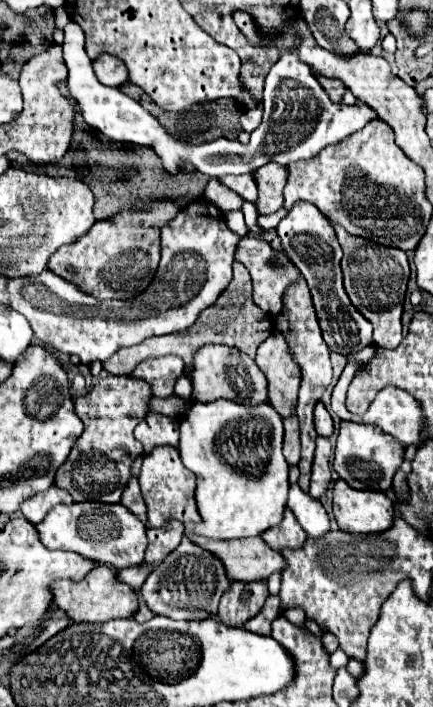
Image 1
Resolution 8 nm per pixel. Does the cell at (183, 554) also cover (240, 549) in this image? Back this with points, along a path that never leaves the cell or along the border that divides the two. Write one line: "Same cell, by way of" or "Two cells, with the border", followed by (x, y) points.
Two cells, with the border (190, 534), (192, 541), (195, 541), (205, 550), (212, 552), (223, 562), (226, 566), (227, 576), (232, 581)

